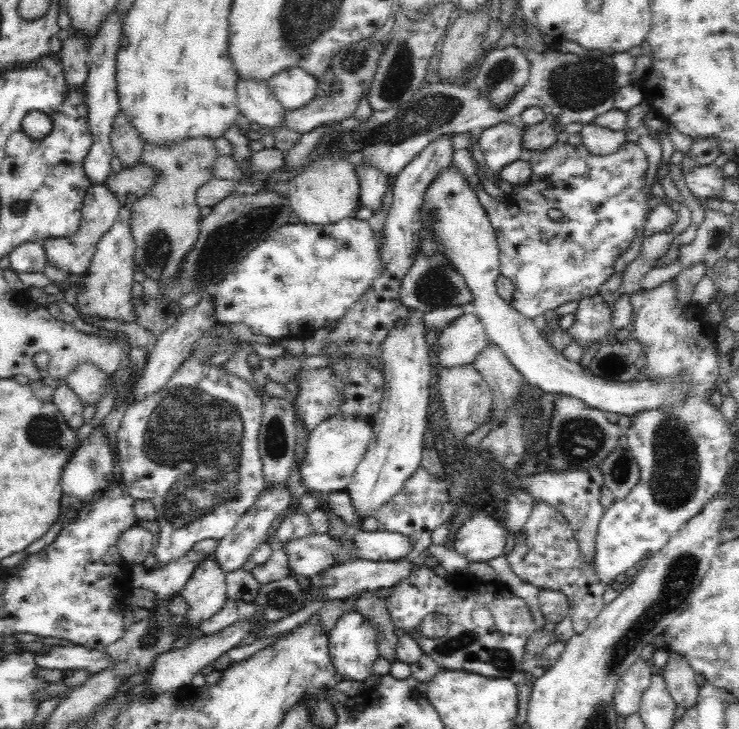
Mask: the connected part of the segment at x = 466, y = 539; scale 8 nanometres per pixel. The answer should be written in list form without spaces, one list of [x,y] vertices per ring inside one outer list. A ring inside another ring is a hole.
[[[480,514],[470,518],[458,530],[452,546],[455,552],[470,563],[486,563],[503,556],[507,534],[507,530],[504,530],[496,520]]]

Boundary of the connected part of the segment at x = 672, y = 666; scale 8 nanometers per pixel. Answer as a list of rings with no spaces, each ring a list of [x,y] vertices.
[[[667,649],[668,659],[663,666],[663,679],[665,680],[668,691],[676,705],[682,704],[686,708],[695,705],[699,685],[696,681],[696,671],[692,669],[690,661],[684,655]]]

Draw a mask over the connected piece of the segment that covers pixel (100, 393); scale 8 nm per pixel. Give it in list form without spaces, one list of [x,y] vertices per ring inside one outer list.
[[[80,364],[63,382],[82,401],[82,404],[97,404],[104,397],[103,382],[106,373],[91,364]]]

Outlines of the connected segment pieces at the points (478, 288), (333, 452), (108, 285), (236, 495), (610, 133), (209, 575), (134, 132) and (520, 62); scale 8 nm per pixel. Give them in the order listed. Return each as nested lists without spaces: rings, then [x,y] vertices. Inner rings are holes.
[[[446,165],[440,172],[434,175],[430,184],[422,195],[422,202],[417,210],[414,228],[414,244],[412,257],[423,254],[423,256],[436,256],[441,254],[446,259],[447,265],[464,279],[464,285],[468,287],[471,294],[472,308],[474,314],[480,319],[487,334],[488,342],[492,345],[499,345],[503,353],[508,357],[510,364],[523,376],[529,386],[539,388],[542,392],[551,392],[561,395],[570,395],[584,401],[590,408],[597,408],[604,412],[614,412],[614,414],[627,414],[630,417],[642,409],[653,409],[662,403],[675,403],[683,396],[685,384],[674,378],[674,380],[644,380],[618,382],[614,380],[604,380],[594,376],[587,368],[580,363],[569,361],[562,353],[554,350],[550,344],[540,337],[538,327],[533,323],[533,319],[526,318],[520,311],[517,311],[498,295],[497,281],[501,275],[500,247],[498,247],[497,236],[490,222],[490,217],[486,209],[482,207],[480,199],[472,185],[468,182],[466,174],[462,173],[456,165]]]
[[[338,414],[318,424],[307,440],[305,460],[301,468],[301,482],[305,490],[324,494],[345,491],[353,483],[354,473],[368,446],[374,440],[374,418],[362,415]]]
[[[122,206],[118,213],[116,222],[104,233],[98,242],[96,254],[92,258],[92,264],[88,272],[84,274],[86,280],[82,283],[83,287],[74,286],[78,292],[79,302],[76,306],[78,314],[90,314],[100,318],[110,318],[119,322],[131,322],[133,319],[133,306],[129,304],[129,296],[134,281],[134,250],[136,241],[130,229],[131,207]]]
[[[191,354],[164,390],[142,402],[132,402],[117,432],[122,481],[132,498],[152,502],[156,510],[158,542],[153,546],[150,565],[178,560],[200,540],[226,537],[266,486],[259,450],[263,402],[247,381],[226,374],[219,366],[201,365],[200,360],[206,358]]]
[[[598,123],[585,124],[580,132],[582,144],[593,154],[600,156],[616,152],[616,149],[626,142],[623,130],[606,128]]]
[[[204,555],[186,581],[180,594],[188,603],[186,623],[202,624],[227,601],[226,572],[214,555]]]
[[[122,107],[118,109],[111,126],[111,146],[122,162],[123,167],[133,167],[139,161],[143,140],[139,137],[138,127],[126,116]]]
[[[516,45],[506,46],[490,51],[476,72],[475,81],[466,86],[480,89],[499,107],[526,84],[530,72],[531,62],[524,49]]]

